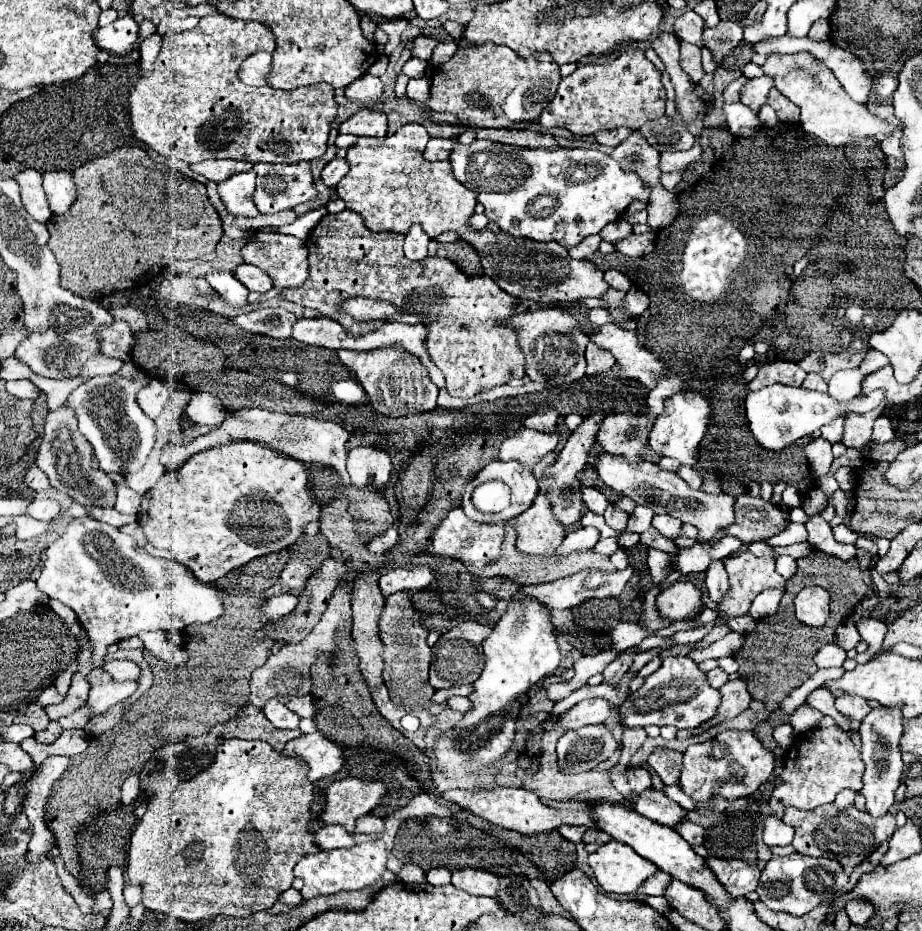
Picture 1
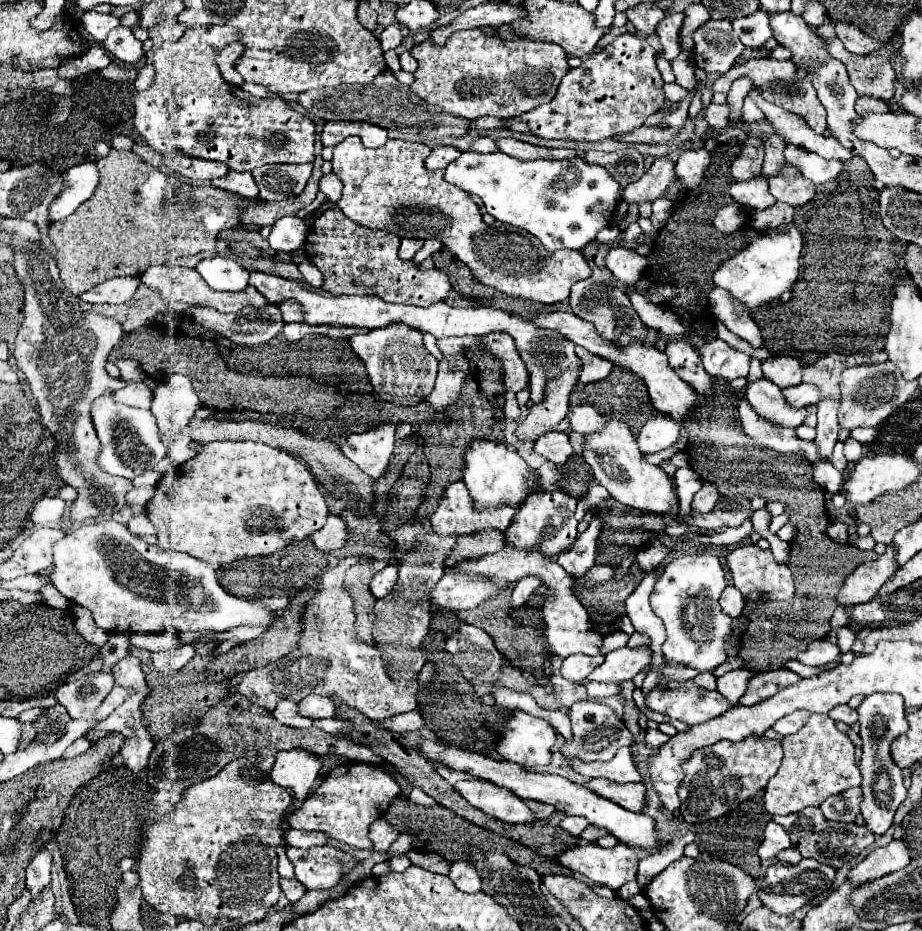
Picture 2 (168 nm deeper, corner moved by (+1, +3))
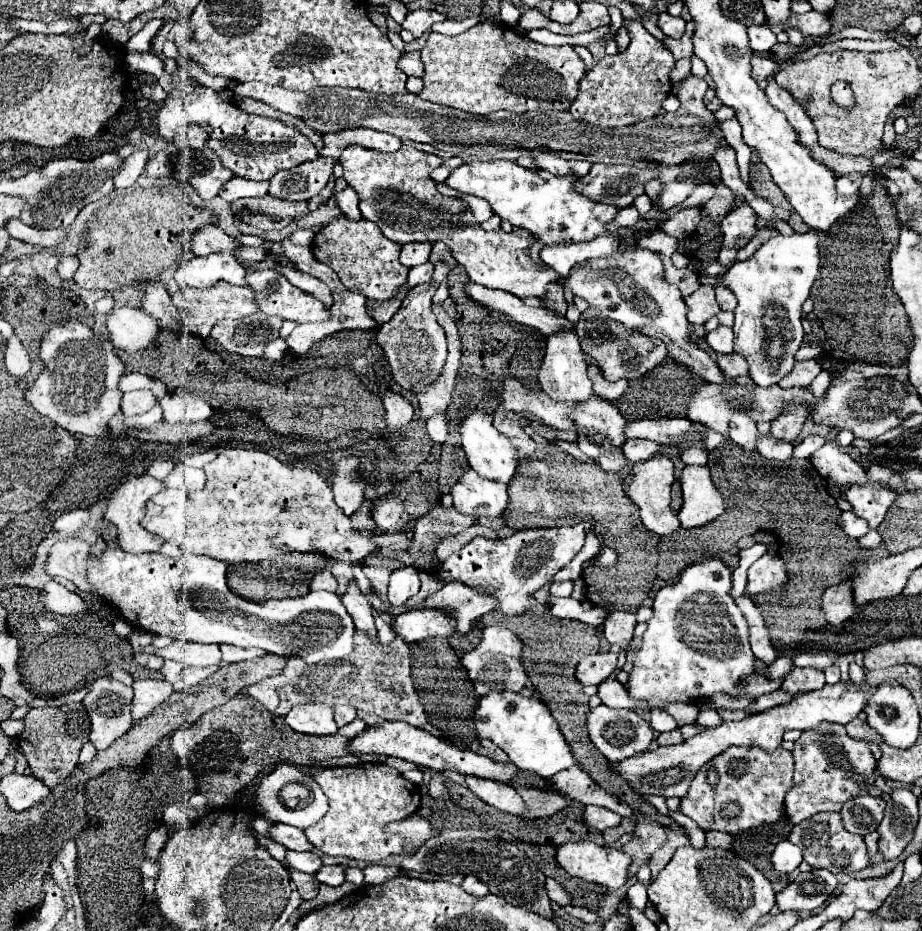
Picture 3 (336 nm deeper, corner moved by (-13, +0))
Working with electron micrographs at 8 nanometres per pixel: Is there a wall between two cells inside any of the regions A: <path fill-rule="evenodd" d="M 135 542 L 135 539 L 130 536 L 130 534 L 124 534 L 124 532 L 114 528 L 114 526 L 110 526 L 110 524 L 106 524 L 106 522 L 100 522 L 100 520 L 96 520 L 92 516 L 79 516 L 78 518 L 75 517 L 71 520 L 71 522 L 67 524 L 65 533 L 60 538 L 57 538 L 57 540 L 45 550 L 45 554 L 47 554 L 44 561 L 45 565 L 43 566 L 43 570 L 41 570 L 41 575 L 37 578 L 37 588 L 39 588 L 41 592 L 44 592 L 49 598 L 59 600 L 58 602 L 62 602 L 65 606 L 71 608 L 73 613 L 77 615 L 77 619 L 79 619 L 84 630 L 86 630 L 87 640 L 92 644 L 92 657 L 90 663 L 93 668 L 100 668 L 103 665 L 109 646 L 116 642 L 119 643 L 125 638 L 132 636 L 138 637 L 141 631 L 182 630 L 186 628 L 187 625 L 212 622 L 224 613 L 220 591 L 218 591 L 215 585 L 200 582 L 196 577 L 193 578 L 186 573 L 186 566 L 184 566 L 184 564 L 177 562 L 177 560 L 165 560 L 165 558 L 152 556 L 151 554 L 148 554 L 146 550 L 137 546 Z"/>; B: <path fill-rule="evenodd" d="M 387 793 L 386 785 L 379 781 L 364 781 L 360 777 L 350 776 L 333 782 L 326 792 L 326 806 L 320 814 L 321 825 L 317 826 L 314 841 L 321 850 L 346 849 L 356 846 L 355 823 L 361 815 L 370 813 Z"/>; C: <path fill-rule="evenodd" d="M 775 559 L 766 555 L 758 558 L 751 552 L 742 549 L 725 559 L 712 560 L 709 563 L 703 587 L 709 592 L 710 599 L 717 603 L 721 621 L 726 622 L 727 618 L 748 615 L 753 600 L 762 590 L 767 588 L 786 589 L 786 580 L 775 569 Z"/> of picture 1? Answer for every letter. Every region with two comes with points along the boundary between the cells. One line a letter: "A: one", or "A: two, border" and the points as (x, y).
A: one
B: two, border (321, 824), (339, 823), (352, 833)
C: two, border (723, 559), (722, 562), (727, 575), (727, 590), (717, 603)

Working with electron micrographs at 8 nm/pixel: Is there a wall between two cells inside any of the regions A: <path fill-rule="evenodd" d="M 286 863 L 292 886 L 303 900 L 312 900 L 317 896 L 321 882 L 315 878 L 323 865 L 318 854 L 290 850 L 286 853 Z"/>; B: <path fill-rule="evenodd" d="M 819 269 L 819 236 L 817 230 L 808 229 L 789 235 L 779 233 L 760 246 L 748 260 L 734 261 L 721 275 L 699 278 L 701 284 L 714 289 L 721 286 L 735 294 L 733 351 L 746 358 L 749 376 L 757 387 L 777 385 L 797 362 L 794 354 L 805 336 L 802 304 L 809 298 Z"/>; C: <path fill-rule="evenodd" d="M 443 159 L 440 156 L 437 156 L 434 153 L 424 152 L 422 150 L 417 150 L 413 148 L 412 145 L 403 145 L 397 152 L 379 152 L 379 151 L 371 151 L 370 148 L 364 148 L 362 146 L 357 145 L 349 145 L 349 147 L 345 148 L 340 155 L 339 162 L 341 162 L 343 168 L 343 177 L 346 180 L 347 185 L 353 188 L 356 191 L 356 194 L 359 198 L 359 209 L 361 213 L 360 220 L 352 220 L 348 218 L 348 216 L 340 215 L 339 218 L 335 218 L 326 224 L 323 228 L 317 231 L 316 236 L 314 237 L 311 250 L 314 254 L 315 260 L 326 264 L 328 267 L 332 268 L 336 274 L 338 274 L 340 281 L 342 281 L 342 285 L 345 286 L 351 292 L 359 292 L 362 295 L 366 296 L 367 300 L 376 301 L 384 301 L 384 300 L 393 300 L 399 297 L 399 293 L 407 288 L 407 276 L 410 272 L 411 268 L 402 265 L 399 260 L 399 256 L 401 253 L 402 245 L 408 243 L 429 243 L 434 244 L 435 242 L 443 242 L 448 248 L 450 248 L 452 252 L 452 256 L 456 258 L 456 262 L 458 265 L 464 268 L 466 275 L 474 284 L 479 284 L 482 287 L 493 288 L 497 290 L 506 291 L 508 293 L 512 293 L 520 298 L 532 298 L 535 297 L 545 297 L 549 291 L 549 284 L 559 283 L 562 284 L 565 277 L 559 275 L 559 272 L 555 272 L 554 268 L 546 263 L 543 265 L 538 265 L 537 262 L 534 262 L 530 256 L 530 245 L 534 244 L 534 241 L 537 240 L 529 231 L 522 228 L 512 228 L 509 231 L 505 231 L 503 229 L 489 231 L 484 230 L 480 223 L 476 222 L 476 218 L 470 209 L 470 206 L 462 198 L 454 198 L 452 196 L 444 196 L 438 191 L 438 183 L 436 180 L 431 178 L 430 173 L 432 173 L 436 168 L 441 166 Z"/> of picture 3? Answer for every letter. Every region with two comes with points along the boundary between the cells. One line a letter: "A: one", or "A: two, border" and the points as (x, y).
A: two, border (287, 866), (301, 871), (314, 876)
B: one
C: two, border (361, 218), (369, 219), (387, 238), (401, 245)

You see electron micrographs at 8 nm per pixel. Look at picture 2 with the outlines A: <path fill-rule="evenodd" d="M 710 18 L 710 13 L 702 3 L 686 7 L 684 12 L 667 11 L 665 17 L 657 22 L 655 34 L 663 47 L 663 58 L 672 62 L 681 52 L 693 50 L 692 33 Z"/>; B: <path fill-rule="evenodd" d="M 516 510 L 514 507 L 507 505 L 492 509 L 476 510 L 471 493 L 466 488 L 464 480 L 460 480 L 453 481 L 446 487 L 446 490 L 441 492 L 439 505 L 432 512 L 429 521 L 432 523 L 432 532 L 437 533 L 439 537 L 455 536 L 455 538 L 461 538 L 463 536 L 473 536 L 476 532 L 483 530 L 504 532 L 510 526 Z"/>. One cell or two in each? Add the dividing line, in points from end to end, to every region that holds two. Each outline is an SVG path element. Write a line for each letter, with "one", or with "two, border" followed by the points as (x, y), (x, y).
A: two, border (683, 12), (684, 16), (678, 32), (681, 51)
B: one

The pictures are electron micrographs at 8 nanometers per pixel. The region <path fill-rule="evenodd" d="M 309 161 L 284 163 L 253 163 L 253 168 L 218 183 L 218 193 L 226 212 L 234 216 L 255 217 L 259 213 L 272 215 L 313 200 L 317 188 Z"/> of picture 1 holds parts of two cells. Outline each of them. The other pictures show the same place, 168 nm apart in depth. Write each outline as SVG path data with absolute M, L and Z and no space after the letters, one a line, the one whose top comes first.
M309 161L284 164L284 163L253 163L256 175L256 188L254 188L253 201L259 213L272 215L313 200L317 196L317 188Z
M252 169L218 183L219 197L225 205L226 212L240 217L259 216L259 209L253 201L254 188L256 175Z

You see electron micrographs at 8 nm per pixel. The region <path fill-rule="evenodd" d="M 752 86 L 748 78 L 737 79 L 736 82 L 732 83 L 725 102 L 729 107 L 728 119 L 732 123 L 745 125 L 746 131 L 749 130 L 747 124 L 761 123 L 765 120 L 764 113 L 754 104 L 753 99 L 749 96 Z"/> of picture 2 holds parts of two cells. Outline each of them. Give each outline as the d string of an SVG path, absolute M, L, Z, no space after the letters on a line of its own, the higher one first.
M748 78L737 79L733 82L731 89L727 93L725 104L729 107L728 119L732 123L738 123L738 125L745 125L745 130L748 131L749 127L745 119L743 119L743 101L749 96L749 91L752 89L751 81Z
M747 96L743 101L743 112L742 112L743 119L747 124L749 123L761 123L764 122L765 116L762 113L762 110L758 108L756 104L754 104L753 99L751 96Z

